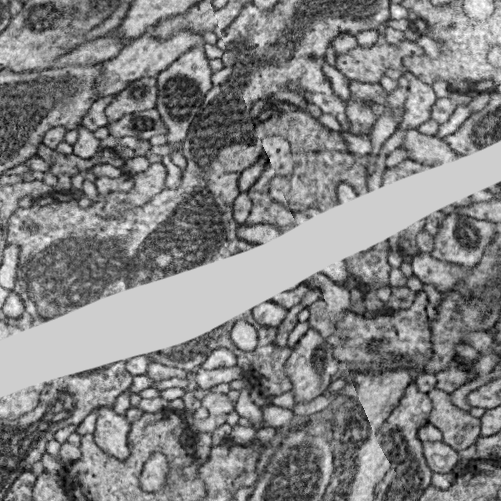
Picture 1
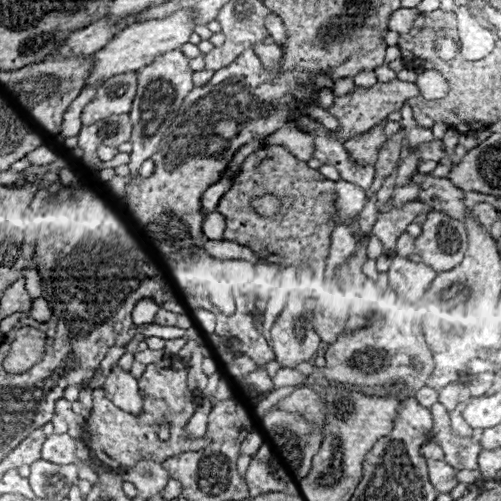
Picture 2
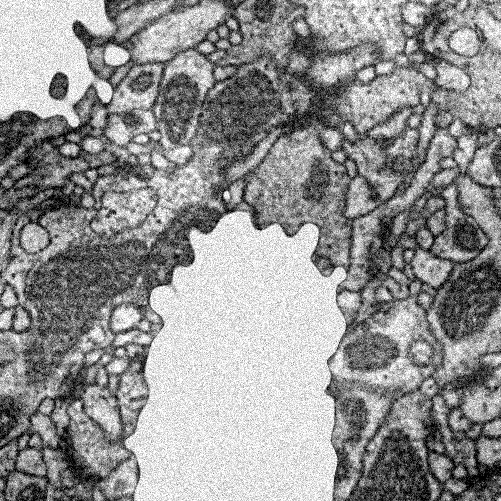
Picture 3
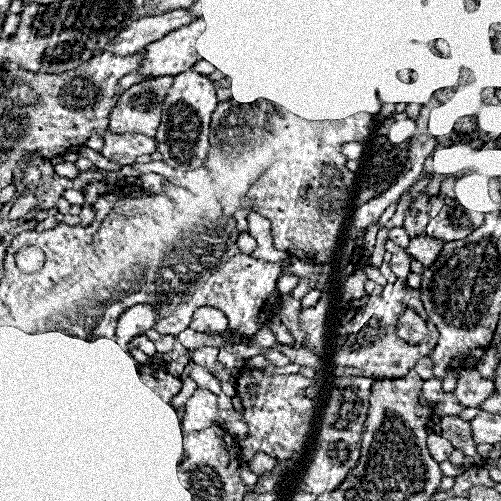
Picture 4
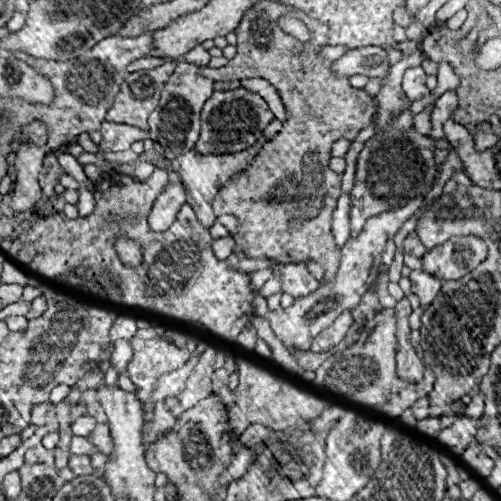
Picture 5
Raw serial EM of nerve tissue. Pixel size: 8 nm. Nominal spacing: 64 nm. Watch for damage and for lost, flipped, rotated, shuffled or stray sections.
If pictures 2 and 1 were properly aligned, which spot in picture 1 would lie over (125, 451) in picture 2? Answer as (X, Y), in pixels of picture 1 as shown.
(112, 500)

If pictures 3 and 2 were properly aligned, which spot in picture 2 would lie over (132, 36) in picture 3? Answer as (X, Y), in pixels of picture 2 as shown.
(114, 41)

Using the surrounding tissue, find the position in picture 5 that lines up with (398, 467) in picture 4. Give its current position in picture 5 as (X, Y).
(410, 473)

